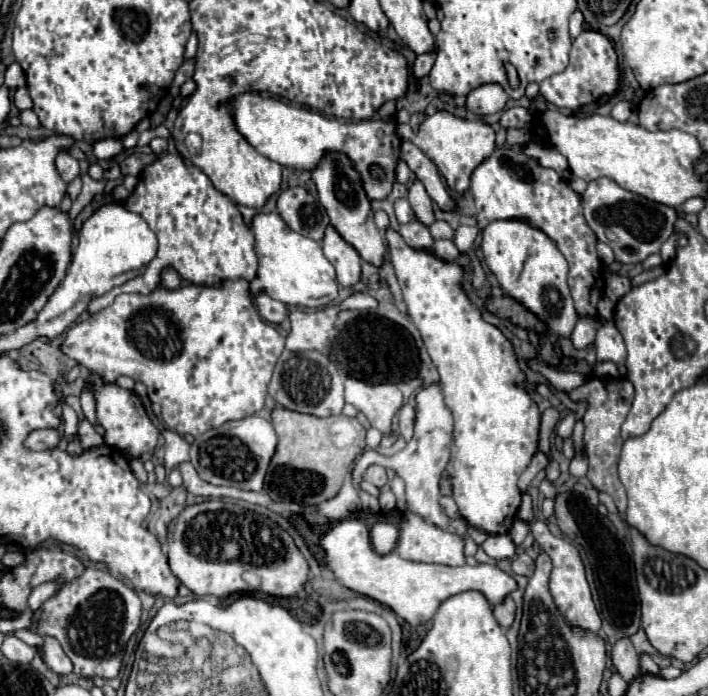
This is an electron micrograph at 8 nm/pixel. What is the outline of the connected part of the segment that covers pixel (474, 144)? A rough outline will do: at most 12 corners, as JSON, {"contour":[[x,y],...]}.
{"contour":[[447,111],[425,117],[413,143],[463,193],[495,151],[495,131]]}

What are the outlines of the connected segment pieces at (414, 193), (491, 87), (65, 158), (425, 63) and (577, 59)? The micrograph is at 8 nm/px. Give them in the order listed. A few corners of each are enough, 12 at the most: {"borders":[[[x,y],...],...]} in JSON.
{"borders":[[[419,179],[409,187],[416,218],[424,225],[435,221],[432,199]],[[499,83],[467,95],[467,109],[481,115],[501,111],[509,97]],[[69,153],[55,159],[57,171],[65,183],[79,175],[79,163]],[[435,51],[417,55],[413,73],[423,77],[435,63]],[[587,29],[567,69],[541,83],[555,107],[619,91],[613,43]]]}

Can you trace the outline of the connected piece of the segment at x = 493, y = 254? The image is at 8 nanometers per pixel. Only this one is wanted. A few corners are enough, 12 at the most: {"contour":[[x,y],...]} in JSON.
{"contour":[[491,221],[485,263],[509,297],[569,337],[567,261],[541,229]]}

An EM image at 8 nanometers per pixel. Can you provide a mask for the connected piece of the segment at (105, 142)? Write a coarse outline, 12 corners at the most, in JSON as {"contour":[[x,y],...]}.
{"contour":[[101,139],[93,145],[97,159],[113,159],[123,149],[119,139]]}

